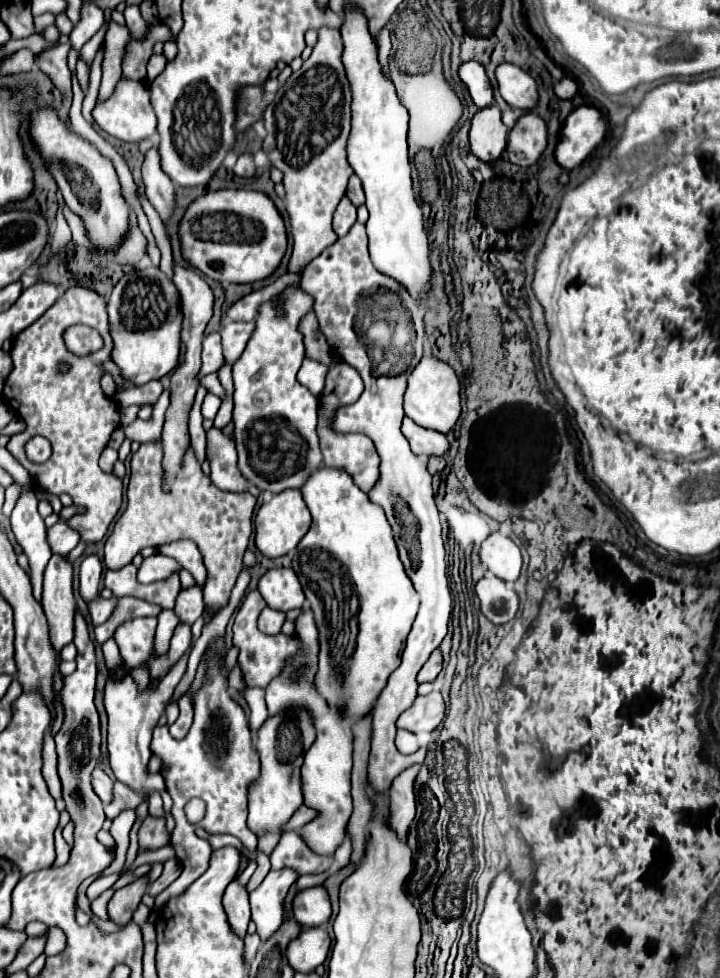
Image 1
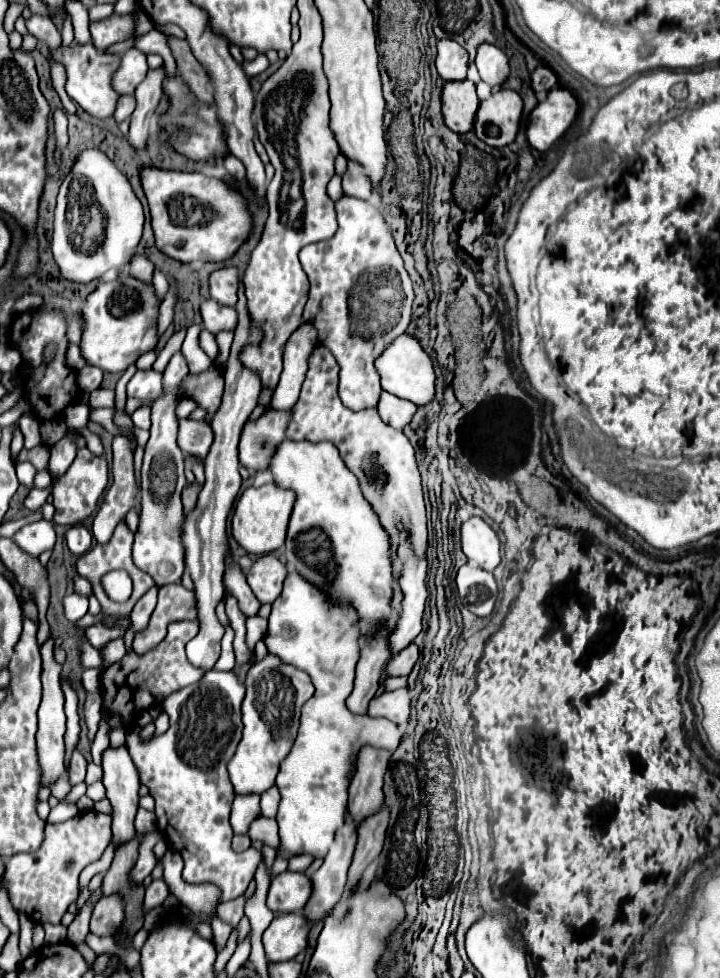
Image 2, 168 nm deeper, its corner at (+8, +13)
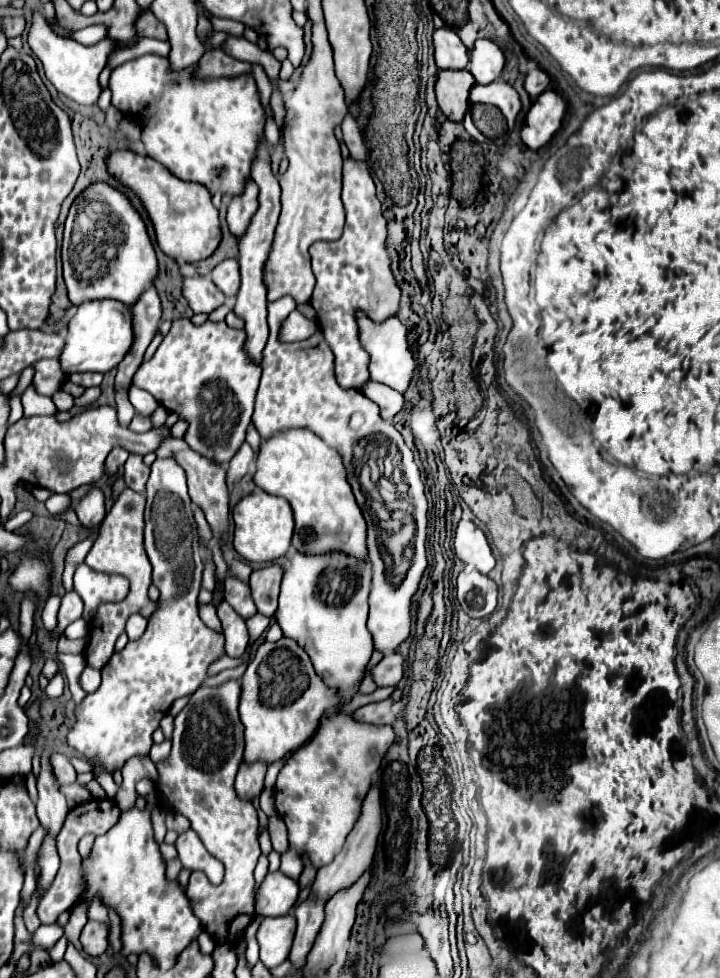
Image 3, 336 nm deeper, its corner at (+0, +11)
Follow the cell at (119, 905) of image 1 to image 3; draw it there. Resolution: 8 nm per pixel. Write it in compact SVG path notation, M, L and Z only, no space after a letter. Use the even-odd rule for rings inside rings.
M89 920L81 932L83 950L89 956L99 956L107 950L107 938L109 938L109 926Z

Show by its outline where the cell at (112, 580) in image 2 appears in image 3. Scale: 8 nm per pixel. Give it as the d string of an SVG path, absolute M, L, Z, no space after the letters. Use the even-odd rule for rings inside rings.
M81 562L75 570L75 592L81 596L81 600L85 602L85 610L83 610L83 620L91 622L93 616L97 614L97 608L105 602L121 602L127 594L129 594L129 580L125 576L119 574L99 574L95 570L91 570L85 562Z

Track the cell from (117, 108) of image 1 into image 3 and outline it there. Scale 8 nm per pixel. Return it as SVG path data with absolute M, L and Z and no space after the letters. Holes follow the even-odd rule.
M41 14L33 16L33 26L29 32L29 46L37 54L37 58L43 62L45 76L51 80L51 84L57 88L59 94L65 94L69 100L83 104L83 106L95 106L101 96L99 74L107 64L107 56L111 54L113 44L115 40L109 40L109 38L93 46L83 46L69 38L61 38L49 28L49 24L45 22Z

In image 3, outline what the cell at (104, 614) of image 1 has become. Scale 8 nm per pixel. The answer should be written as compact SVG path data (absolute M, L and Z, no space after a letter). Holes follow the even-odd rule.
M67 592L63 598L61 598L61 608L59 608L59 626L53 630L55 634L61 634L65 630L67 624L71 624L73 620L81 618L81 612L83 612L83 602L81 598L75 594L75 592Z

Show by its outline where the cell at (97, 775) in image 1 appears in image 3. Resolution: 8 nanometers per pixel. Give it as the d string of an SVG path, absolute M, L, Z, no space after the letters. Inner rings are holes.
M51 754L51 764L53 764L53 772L55 772L61 786L69 786L69 784L77 782L77 772L75 772L69 756Z

